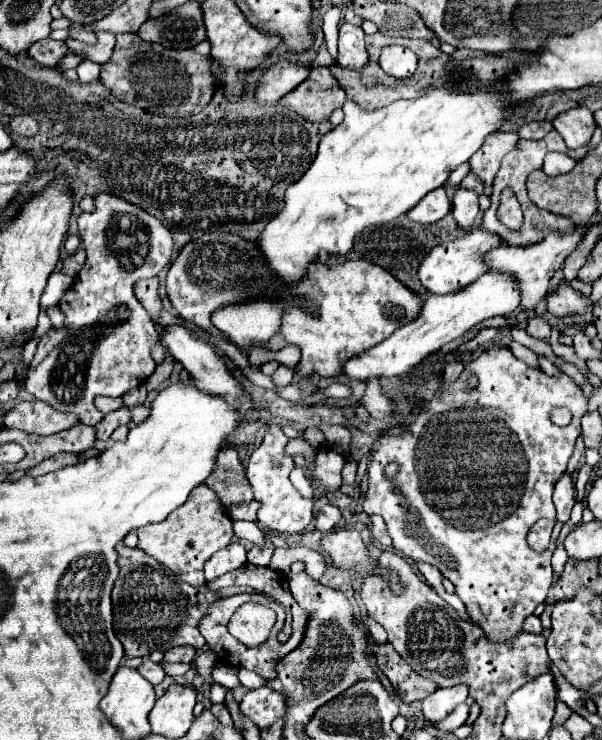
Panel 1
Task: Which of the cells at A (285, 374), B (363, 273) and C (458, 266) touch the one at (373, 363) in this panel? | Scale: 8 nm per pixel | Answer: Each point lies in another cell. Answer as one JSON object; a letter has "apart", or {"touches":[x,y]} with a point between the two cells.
{"A":"apart","B":{"touches":[382,340]},"C":{"touches":[459,290]}}

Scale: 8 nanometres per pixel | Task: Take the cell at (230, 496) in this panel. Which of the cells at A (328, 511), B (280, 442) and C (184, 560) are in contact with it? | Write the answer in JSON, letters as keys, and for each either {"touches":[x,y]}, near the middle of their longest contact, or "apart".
{"A":"apart","B":{"touches":[249,483]},"C":{"touches":[217,495]}}

